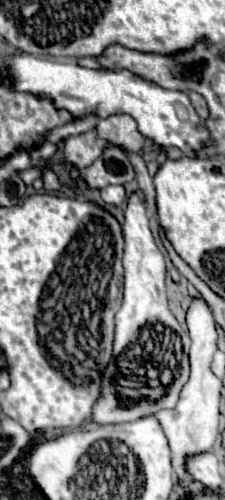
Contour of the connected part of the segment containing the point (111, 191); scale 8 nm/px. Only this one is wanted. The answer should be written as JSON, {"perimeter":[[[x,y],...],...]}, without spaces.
{"perimeter":[[[107,185],[105,189],[101,189],[101,199],[107,205],[123,205],[127,201],[127,193],[123,185]]]}

